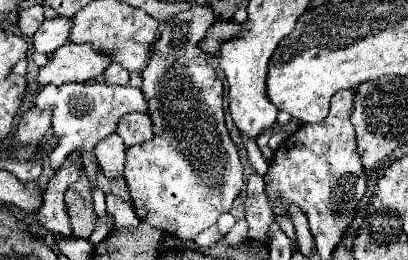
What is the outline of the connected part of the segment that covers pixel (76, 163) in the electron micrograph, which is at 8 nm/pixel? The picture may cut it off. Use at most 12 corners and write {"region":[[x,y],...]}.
{"region":[[81,158],[51,178],[37,220],[55,236],[72,236],[64,201]]}

